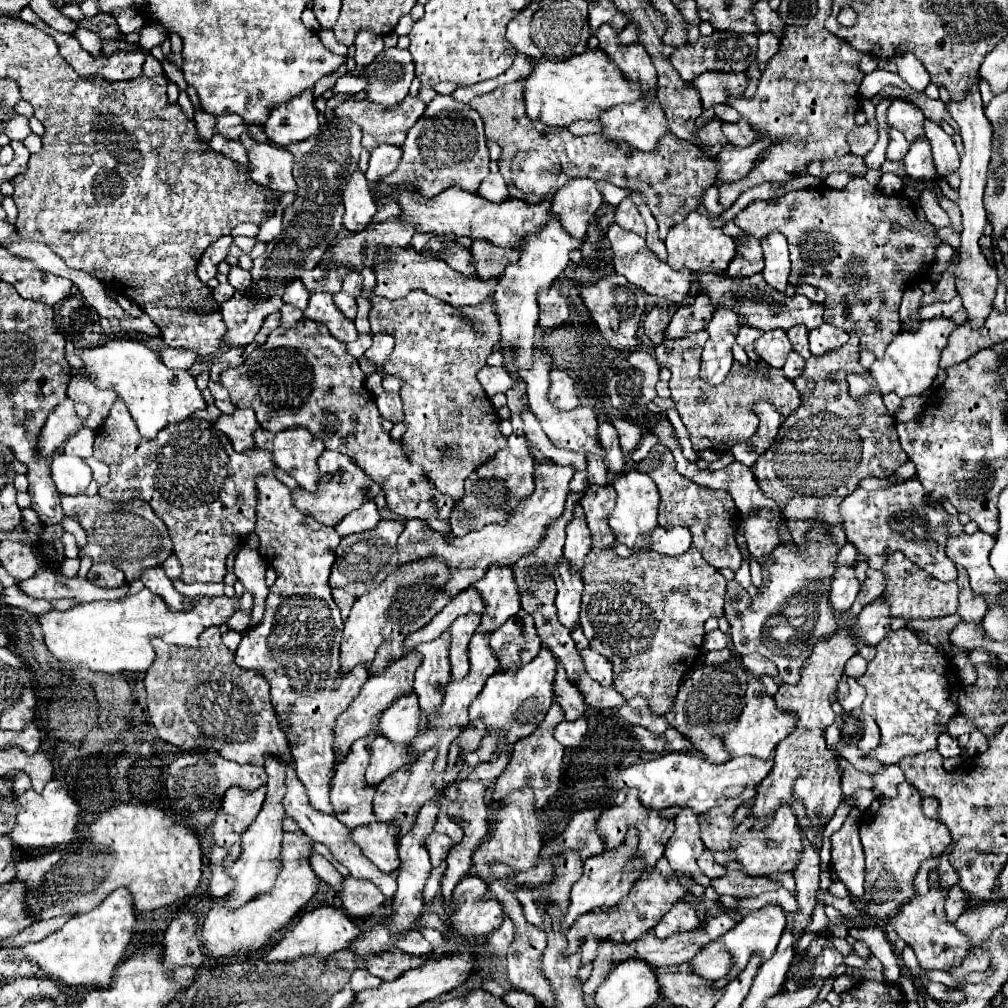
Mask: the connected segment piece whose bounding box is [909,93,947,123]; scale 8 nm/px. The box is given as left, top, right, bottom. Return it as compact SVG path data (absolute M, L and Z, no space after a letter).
M919 93L919 95L909 95L909 99L923 111L923 115L925 115L927 119L931 119L931 121L935 121L935 123L941 123L941 121L947 119L947 109L945 109L945 105L943 105L941 99L933 101L933 99L925 97L923 93Z

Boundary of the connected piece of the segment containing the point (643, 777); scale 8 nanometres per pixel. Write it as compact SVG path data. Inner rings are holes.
M667 753L659 759L637 763L633 767L623 769L615 779L607 783L607 789L639 789L641 801L647 807L665 809L671 805L683 805L693 809L695 813L705 813L715 805L719 797L739 797L745 787L759 785L773 769L773 755L769 759L755 759L751 755L735 757L723 765L707 763L705 759L699 759L689 753Z

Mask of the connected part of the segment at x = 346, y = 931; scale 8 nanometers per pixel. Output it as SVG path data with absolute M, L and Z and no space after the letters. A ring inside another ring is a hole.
M321 905L309 913L305 913L297 925L293 925L291 931L287 931L283 935L283 939L273 945L271 951L265 953L265 961L273 963L273 961L291 961L295 957L307 955L307 953L317 953L321 957L329 957L339 949L345 949L355 937L359 937L363 933L361 925L353 923L353 919L343 911L337 909L333 905Z

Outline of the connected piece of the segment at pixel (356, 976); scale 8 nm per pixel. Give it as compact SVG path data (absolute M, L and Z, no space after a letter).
M357 969L357 971L353 971L351 981L349 981L349 985L351 985L351 989L353 989L355 993L359 993L361 989L367 989L367 987L375 987L375 985L379 985L379 983L381 983L381 979L375 977L375 975L371 975L367 969Z

